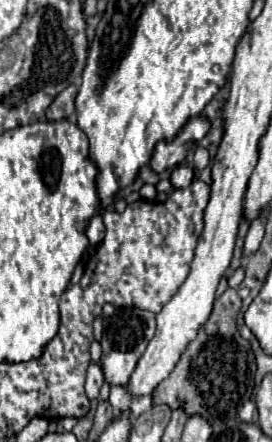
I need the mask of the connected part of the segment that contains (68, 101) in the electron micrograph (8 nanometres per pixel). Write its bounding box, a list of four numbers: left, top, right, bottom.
[45,86,77,120]

